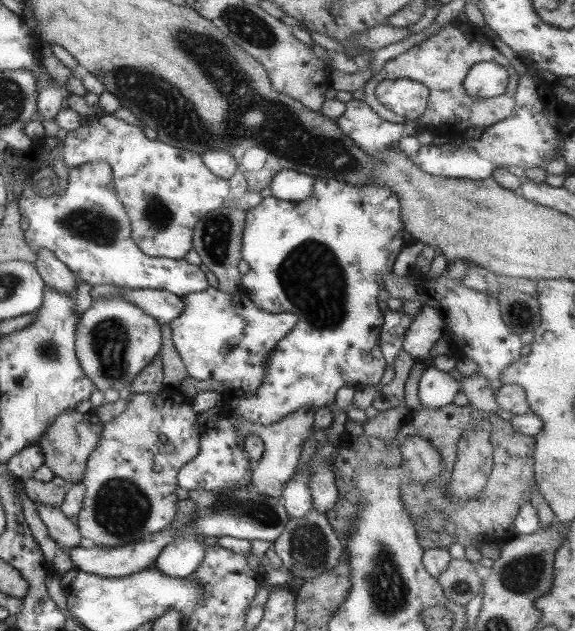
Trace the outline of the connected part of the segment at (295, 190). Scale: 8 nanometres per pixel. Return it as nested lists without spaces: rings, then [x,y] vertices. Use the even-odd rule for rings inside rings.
[[[279,170],[269,184],[271,196],[282,202],[300,202],[311,195],[313,179],[294,170]]]

